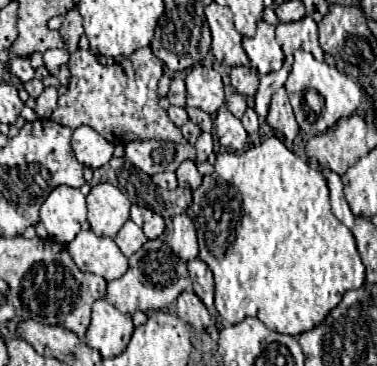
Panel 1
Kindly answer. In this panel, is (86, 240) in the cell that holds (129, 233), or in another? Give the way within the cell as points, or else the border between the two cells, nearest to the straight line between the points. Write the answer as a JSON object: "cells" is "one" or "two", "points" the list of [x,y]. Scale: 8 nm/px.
{"cells":"two","points":[[114,238],[117,247],[119,247],[119,249],[121,249],[121,251],[123,252],[123,255],[125,255],[125,257],[128,258]]}

